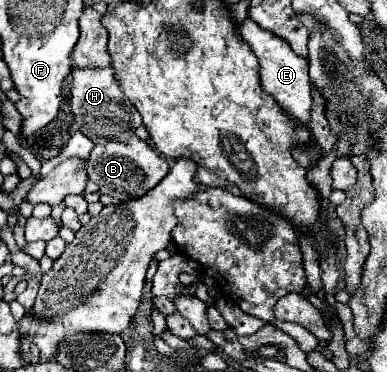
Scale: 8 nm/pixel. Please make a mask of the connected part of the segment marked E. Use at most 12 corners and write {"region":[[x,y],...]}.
{"region":[[247,19],[237,27],[261,65],[261,87],[309,129],[307,59]]}

